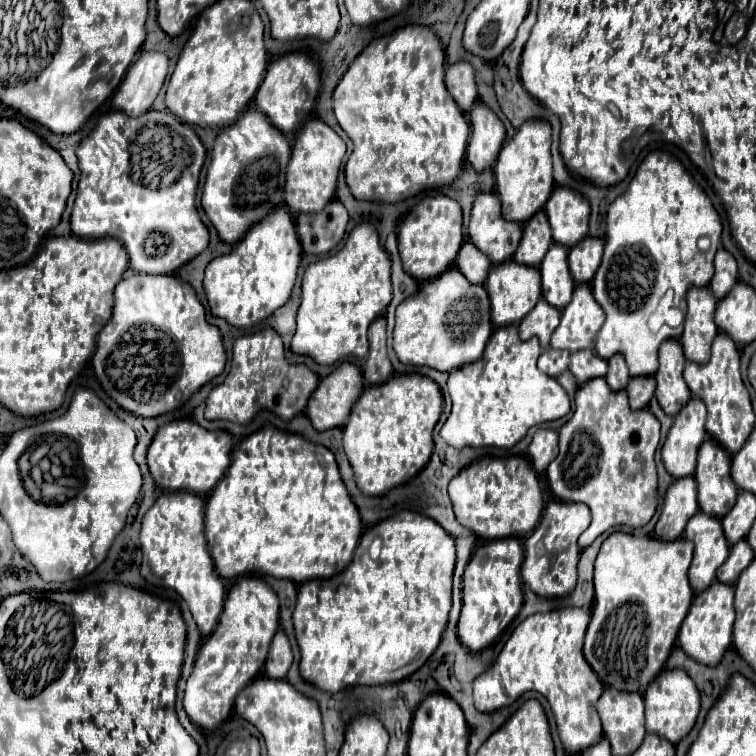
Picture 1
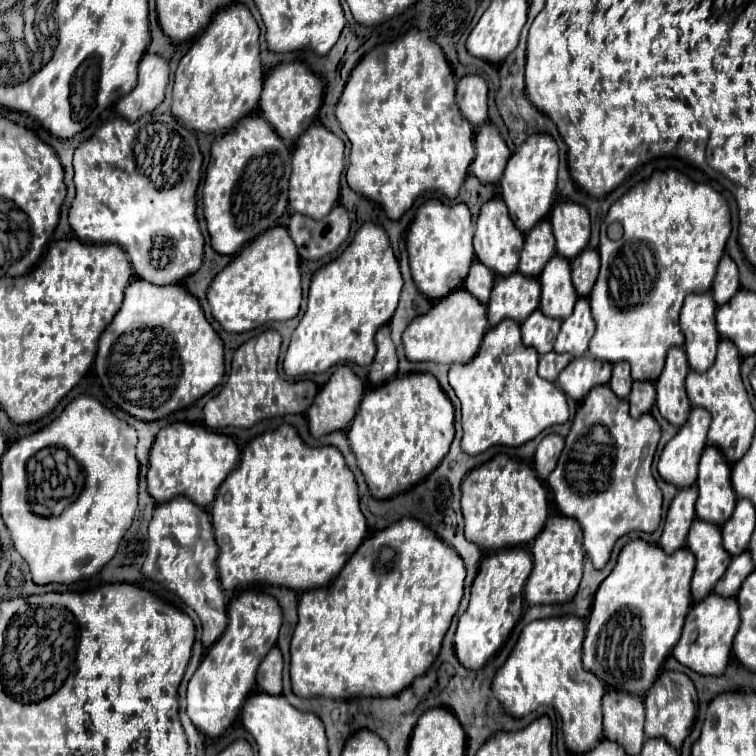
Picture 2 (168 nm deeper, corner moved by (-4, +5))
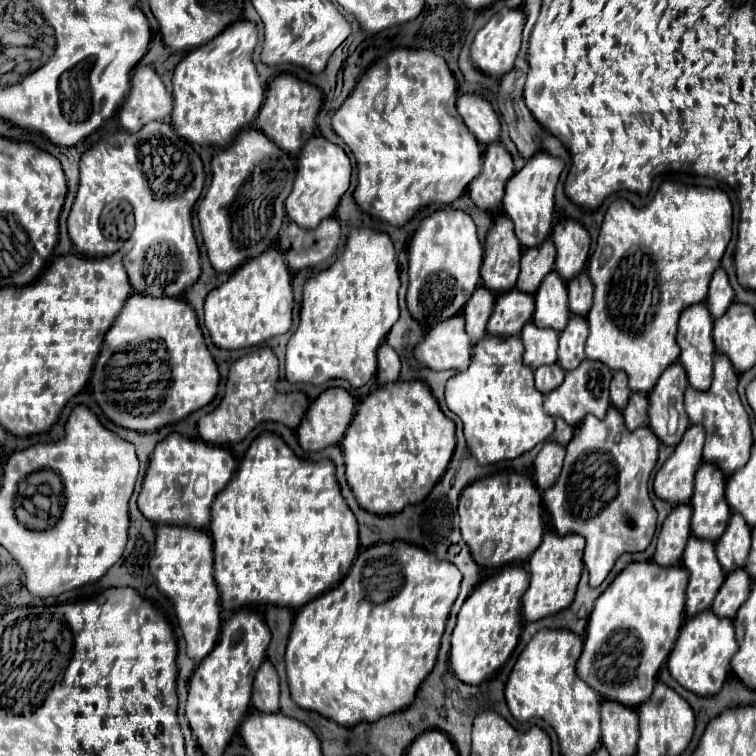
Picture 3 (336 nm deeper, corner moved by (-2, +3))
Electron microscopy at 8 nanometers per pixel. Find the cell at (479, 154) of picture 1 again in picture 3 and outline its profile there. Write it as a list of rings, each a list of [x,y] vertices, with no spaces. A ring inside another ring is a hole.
[[[500,142],[488,144],[480,176],[470,184],[470,200],[484,212],[498,214],[502,210],[502,196],[506,182],[514,174],[512,156]]]

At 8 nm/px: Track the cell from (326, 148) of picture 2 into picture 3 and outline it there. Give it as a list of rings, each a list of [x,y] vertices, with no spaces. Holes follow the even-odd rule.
[[[312,136],[300,152],[294,188],[286,198],[288,218],[294,220],[298,226],[310,230],[316,228],[324,218],[334,216],[342,194],[350,186],[350,176],[352,176],[352,164],[346,152],[340,146],[324,140],[322,136]]]

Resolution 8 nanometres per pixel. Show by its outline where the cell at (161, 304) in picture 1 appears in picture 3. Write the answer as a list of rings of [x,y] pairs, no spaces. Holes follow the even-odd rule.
[[[132,294],[106,334],[90,384],[100,410],[116,426],[134,432],[156,432],[158,428],[178,422],[208,406],[218,394],[220,372],[204,344],[202,330],[196,322],[196,312],[190,304],[186,304],[182,298],[152,298]]]

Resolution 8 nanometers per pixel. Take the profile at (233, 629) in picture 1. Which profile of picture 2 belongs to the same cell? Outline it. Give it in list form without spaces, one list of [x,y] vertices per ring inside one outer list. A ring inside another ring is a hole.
[[[242,592],[230,606],[230,624],[220,640],[206,652],[196,674],[188,682],[188,706],[186,712],[194,726],[210,738],[220,736],[238,716],[246,696],[256,684],[256,670],[268,650],[276,644],[284,612],[280,602],[270,594]]]

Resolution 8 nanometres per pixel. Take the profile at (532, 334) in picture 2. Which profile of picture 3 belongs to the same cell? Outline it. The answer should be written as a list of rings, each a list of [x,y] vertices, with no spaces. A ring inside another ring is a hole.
[[[528,322],[520,334],[524,344],[524,362],[532,370],[554,364],[556,362],[556,348],[558,348],[558,334],[550,328],[538,328]]]

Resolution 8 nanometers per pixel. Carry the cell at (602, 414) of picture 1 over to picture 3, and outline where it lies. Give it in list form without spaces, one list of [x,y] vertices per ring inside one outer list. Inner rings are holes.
[[[610,406],[604,420],[586,416],[586,420],[574,428],[574,438],[566,446],[566,460],[558,482],[544,492],[544,504],[552,514],[554,528],[558,534],[580,534],[586,538],[584,566],[590,574],[590,586],[600,586],[616,560],[622,554],[644,552],[654,538],[656,530],[656,510],[648,496],[648,480],[658,462],[658,438],[646,426],[630,432],[624,426],[620,410]]]

